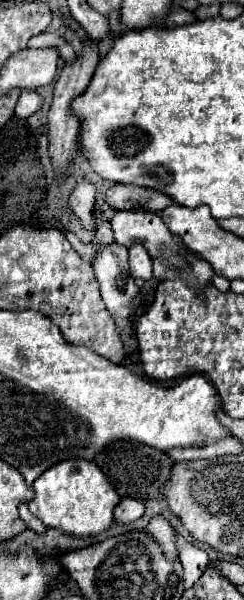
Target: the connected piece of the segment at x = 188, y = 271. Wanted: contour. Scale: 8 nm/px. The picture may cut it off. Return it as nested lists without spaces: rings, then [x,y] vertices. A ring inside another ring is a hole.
[[[118,211],[112,219],[112,231],[114,231],[114,241],[118,241],[120,245],[130,248],[134,243],[142,243],[152,261],[154,261],[154,277],[164,281],[164,279],[184,279],[188,283],[190,289],[194,289],[198,295],[212,287],[212,277],[214,277],[214,269],[212,265],[198,257],[192,255],[190,249],[186,249],[184,245],[176,245],[172,239],[172,233],[168,233],[168,227],[164,225],[164,221],[154,213],[154,211]]]

